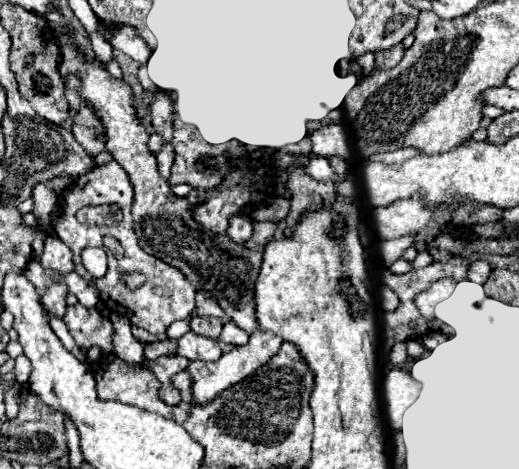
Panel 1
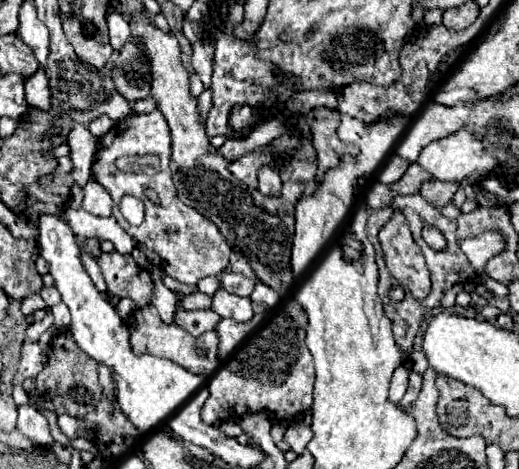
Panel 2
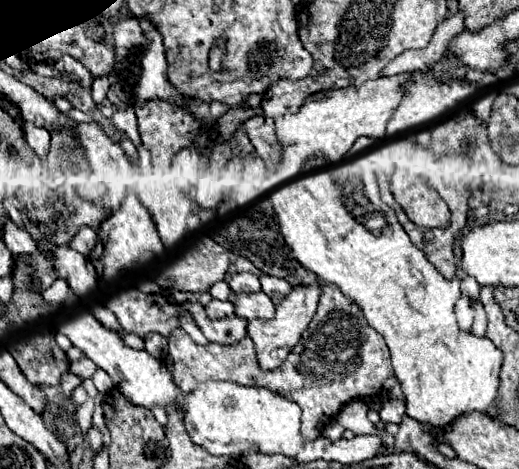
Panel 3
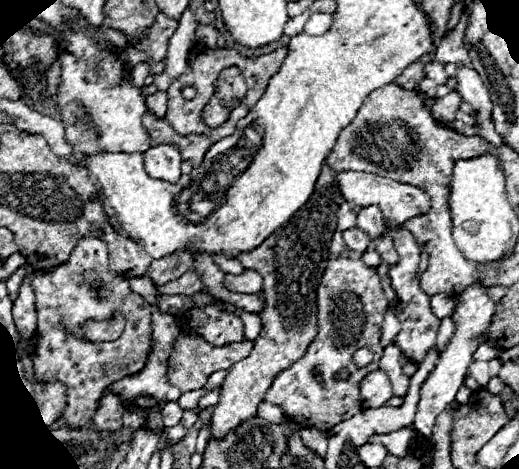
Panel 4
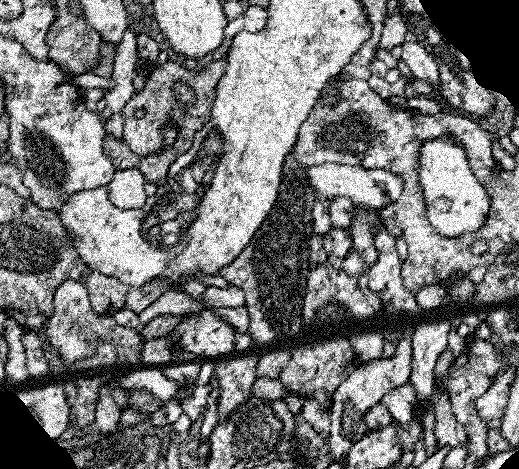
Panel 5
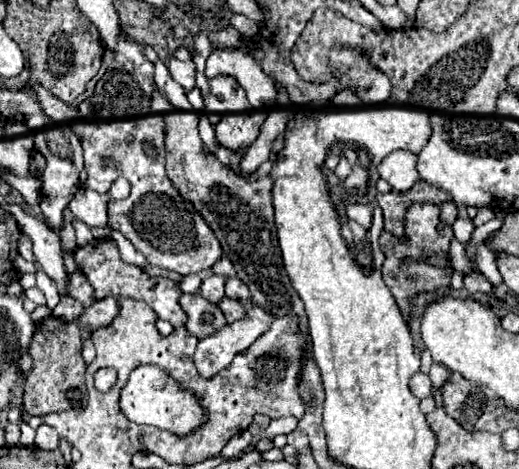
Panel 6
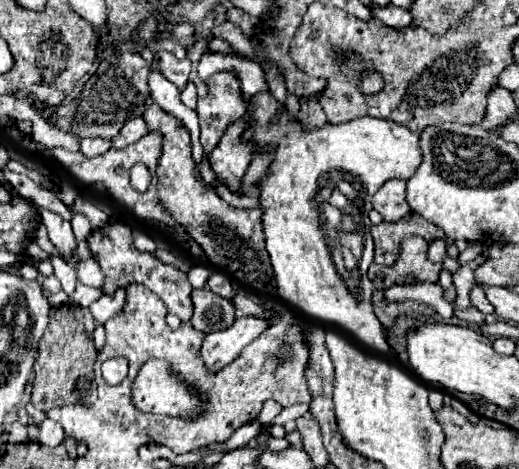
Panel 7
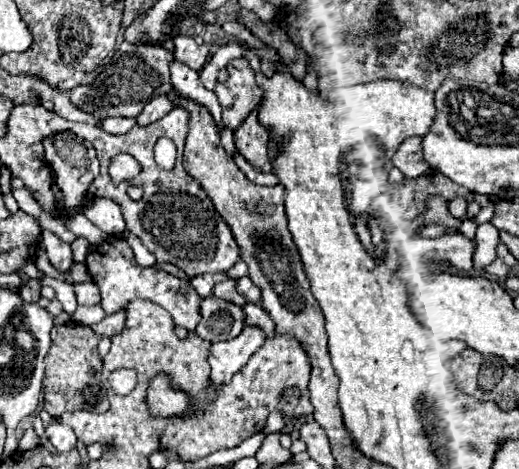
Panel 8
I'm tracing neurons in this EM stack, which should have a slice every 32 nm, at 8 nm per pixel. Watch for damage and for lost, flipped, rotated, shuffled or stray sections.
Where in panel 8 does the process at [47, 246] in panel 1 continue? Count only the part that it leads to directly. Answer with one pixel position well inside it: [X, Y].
[105, 214]

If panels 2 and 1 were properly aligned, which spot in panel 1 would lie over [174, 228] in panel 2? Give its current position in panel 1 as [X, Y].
[139, 276]

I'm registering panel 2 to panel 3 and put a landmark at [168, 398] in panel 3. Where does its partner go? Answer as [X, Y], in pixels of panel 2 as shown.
[115, 355]

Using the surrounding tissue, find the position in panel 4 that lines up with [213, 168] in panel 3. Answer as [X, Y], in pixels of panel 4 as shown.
[214, 306]

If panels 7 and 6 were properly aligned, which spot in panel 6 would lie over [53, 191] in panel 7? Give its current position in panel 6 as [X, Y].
[40, 202]

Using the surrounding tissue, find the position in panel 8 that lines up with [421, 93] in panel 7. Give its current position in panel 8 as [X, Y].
[436, 55]

